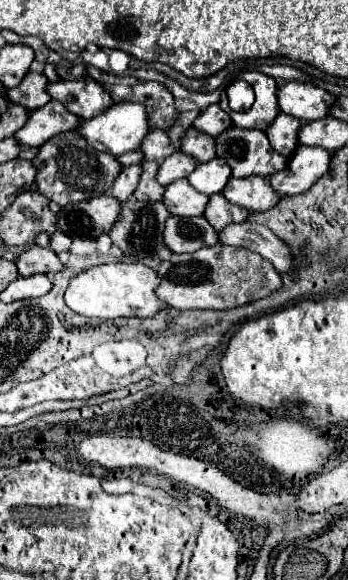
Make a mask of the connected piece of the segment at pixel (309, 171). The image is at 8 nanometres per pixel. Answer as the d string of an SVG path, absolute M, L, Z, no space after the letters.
M299 146L299 152L289 160L283 172L269 178L279 196L295 196L311 190L311 186L329 170L331 152L323 148Z

